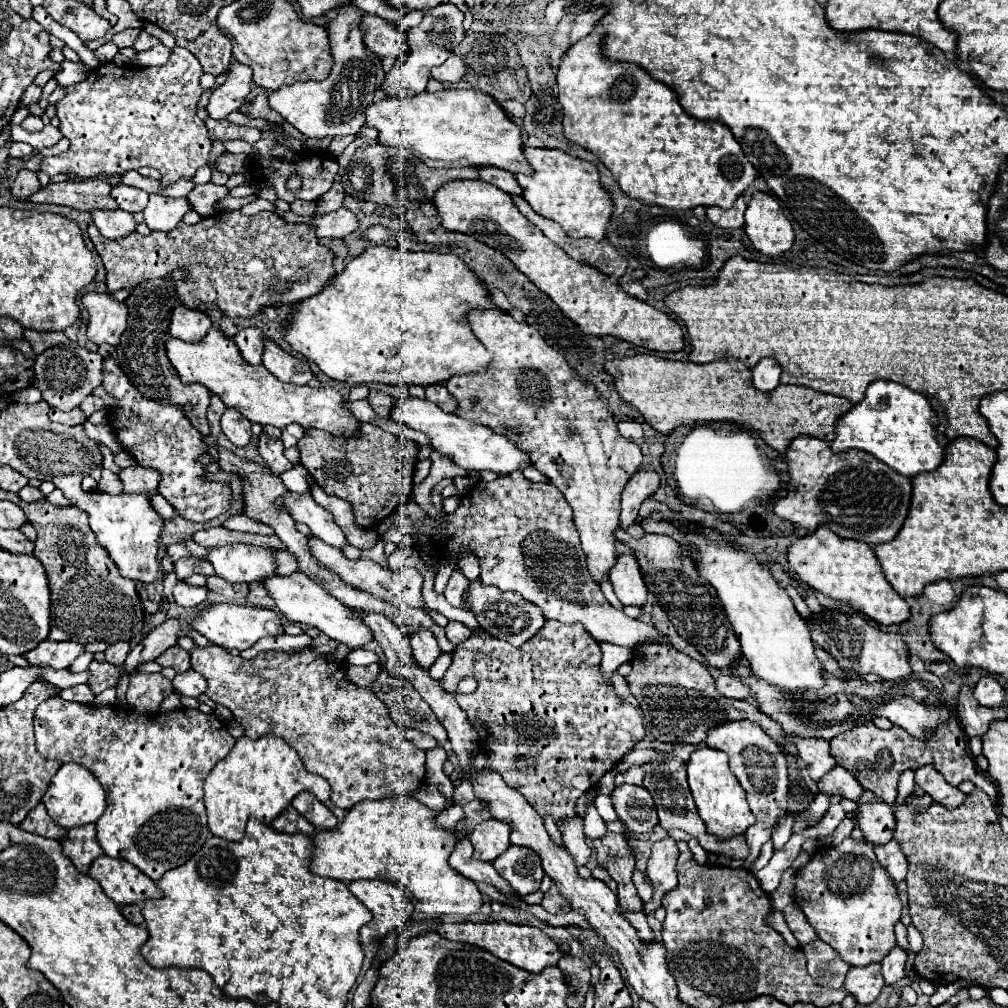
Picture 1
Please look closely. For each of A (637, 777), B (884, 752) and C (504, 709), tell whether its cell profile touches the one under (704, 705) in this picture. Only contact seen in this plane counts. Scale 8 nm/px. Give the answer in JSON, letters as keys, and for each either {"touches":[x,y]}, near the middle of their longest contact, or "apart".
{"A":"apart","B":{"touches":[831,754]},"C":{"touches":[642,719]}}

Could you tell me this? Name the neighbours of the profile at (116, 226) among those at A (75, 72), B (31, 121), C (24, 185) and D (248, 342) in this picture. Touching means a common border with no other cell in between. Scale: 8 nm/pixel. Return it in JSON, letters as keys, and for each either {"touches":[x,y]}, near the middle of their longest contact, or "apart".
{"A":"apart","B":"apart","C":"apart","D":"apart"}

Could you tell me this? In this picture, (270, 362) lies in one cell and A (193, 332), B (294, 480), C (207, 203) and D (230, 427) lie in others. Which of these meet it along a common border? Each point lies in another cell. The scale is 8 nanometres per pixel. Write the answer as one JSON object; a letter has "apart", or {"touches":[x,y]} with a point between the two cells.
{"A":"apart","B":"apart","C":"apart","D":"apart"}

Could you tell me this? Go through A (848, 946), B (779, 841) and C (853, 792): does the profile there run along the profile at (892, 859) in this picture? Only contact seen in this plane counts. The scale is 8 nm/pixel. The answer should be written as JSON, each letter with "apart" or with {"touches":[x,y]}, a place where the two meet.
{"A":{"touches":[881,866]},"B":"apart","C":"apart"}

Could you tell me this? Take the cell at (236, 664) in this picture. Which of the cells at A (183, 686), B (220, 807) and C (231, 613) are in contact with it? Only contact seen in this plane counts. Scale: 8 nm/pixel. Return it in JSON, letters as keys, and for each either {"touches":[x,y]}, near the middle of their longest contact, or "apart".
{"A":{"touches":[202,676]},"B":{"touches":[297,753]},"C":{"touches":[220,646]}}

